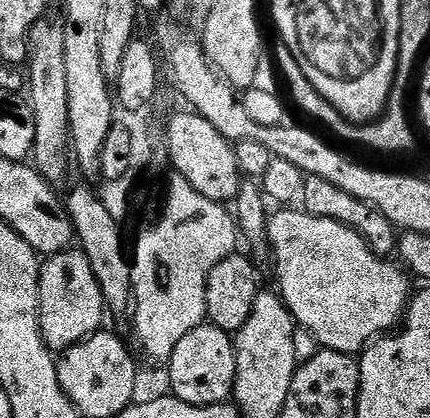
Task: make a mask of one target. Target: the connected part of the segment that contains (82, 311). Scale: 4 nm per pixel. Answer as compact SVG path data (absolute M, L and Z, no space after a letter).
M70 248L60 254L50 254L41 262L41 275L39 276L39 304L41 305L41 331L43 340L50 350L64 352L79 344L91 334L102 329L101 321L107 317L107 307L103 292L100 291L99 281L91 270L90 261L80 249Z

